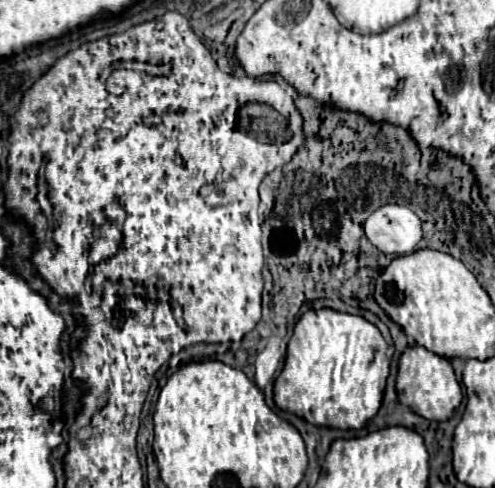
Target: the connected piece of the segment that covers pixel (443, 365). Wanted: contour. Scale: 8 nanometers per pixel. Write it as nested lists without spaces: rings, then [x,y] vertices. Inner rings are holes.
[[[420,345],[408,347],[402,353],[400,365],[398,365],[396,391],[398,391],[398,401],[404,407],[410,407],[414,413],[432,421],[448,421],[454,409],[462,403],[462,389],[460,389],[460,383],[456,381],[450,361],[444,357],[438,357],[436,353]]]

